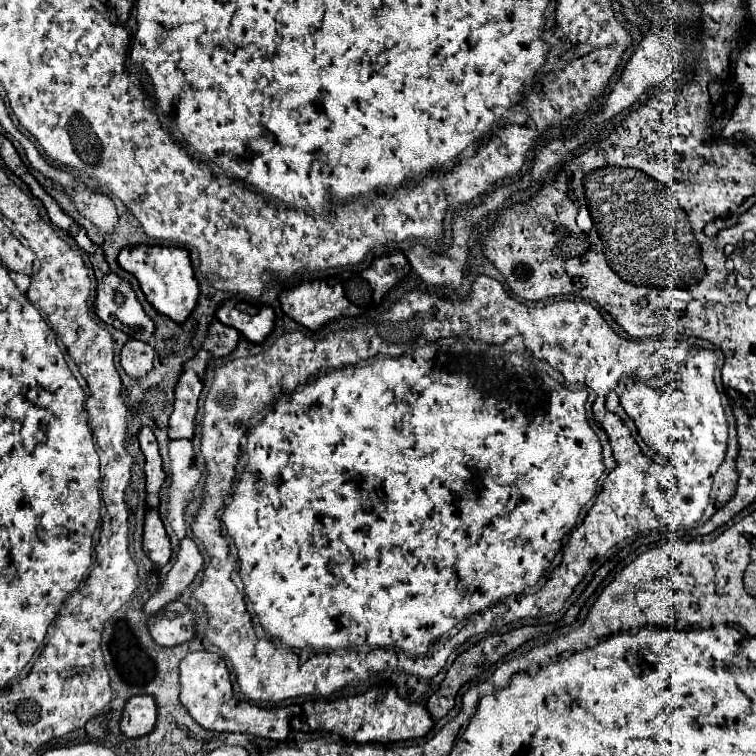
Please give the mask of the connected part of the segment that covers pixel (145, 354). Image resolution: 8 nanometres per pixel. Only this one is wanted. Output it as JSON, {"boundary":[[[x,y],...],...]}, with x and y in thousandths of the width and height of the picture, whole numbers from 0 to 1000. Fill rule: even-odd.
{"boundary":[[[171,448],[157,467],[160,485],[173,499],[189,499],[202,485],[202,472],[205,472],[202,459],[184,448]]]}

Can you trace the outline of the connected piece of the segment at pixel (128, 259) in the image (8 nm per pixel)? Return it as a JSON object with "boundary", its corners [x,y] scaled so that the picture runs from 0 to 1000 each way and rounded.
{"boundary":[[[213,324],[165,327],[157,335],[157,351],[181,366],[194,398],[205,409],[210,409],[210,414],[229,419],[229,425],[245,425],[245,419],[258,409],[263,377],[255,364],[250,332],[245,327],[213,327]]]}

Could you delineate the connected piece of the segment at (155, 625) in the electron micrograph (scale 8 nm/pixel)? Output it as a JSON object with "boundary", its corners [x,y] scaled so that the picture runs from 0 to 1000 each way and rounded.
{"boundary":[[[226,795],[224,800],[218,800],[218,806],[213,811],[218,811],[218,808],[226,808],[229,819],[205,821],[208,813],[202,813],[194,821],[194,829],[197,829],[202,848],[216,856],[229,856],[229,853],[237,853],[237,851],[255,845],[255,840],[258,840],[255,811],[239,795]]]}

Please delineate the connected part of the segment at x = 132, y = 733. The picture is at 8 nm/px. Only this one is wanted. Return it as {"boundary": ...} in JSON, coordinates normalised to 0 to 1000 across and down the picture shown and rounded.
{"boundary":[[[179,919],[165,930],[157,962],[165,975],[187,975],[205,962],[205,951],[208,951],[205,925],[200,925],[197,919]]]}

